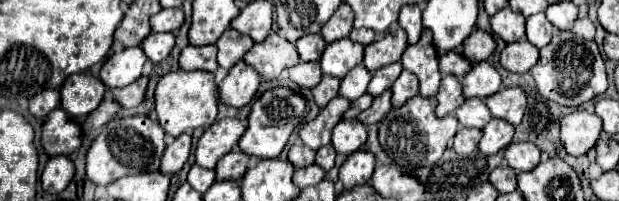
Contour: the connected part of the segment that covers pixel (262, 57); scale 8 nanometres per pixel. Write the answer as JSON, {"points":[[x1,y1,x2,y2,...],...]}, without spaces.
{"points":[[270,34,262,44,254,44,252,52,244,56,244,62,250,64,264,80,278,78,286,68,292,68,300,62,300,56,286,38]]}

